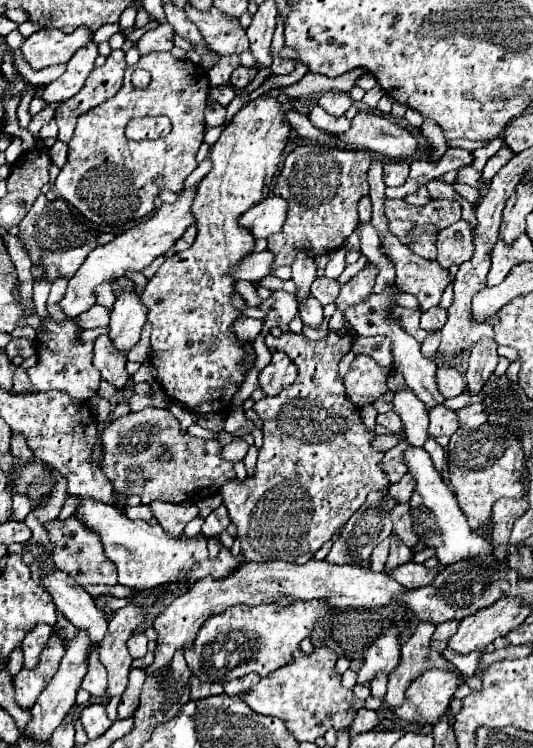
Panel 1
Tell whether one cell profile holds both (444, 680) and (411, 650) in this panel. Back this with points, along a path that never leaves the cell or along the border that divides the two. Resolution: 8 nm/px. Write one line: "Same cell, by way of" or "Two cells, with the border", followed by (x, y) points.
Two cells, with the border (391, 712), (396, 707), (401, 707), (405, 703), (408, 687), (422, 673), (437, 668), (457, 672)

